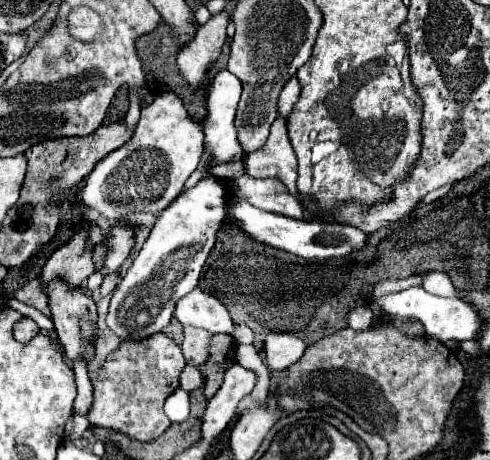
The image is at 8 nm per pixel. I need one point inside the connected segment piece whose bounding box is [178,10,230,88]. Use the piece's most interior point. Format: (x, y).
(201, 53)

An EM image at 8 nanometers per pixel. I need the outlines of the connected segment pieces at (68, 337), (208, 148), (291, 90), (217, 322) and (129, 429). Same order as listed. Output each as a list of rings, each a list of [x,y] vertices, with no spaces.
[[[64,280],[48,282],[46,294],[58,338],[64,346],[64,354],[72,360],[76,360],[80,354],[84,354],[86,360],[92,360],[94,348],[82,342],[78,324],[80,320],[96,320],[94,300],[80,288],[70,288]]]
[[[220,70],[214,76],[212,86],[208,90],[206,120],[204,120],[204,152],[208,152],[212,158],[216,158],[218,164],[242,160],[242,146],[238,142],[238,134],[236,134],[236,128],[234,128],[234,116],[236,116],[236,106],[238,106],[238,100],[240,100],[240,92],[242,92],[240,80],[234,74],[230,74],[228,70]]]
[[[292,76],[292,78],[288,80],[288,84],[282,88],[280,100],[278,100],[278,114],[280,114],[282,118],[288,118],[288,116],[290,116],[290,112],[292,112],[296,100],[298,100],[298,96],[300,96],[300,82],[298,82],[296,76]]]
[[[200,288],[186,294],[176,304],[174,316],[180,320],[182,326],[196,326],[204,328],[212,334],[232,334],[234,322],[226,310],[226,306],[208,292]]]
[[[158,332],[146,340],[126,340],[118,350],[108,354],[100,374],[92,380],[94,402],[86,414],[92,426],[104,426],[126,434],[138,442],[150,442],[158,438],[170,426],[164,414],[166,398],[178,388],[178,376],[186,360],[180,344],[166,334]]]

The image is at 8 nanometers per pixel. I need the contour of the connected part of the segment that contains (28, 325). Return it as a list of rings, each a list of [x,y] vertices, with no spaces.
[[[22,318],[22,320],[18,320],[16,324],[14,324],[14,328],[12,328],[12,334],[14,334],[14,338],[18,340],[18,342],[30,342],[36,334],[38,334],[38,326],[36,326],[36,322],[34,320],[30,320],[30,318]]]

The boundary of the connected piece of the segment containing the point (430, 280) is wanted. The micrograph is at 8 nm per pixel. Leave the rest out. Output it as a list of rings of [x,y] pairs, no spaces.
[[[430,272],[422,276],[422,288],[434,296],[460,296],[446,272]]]

